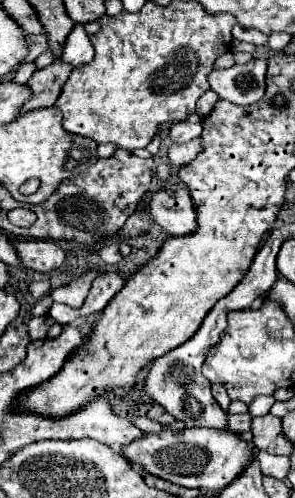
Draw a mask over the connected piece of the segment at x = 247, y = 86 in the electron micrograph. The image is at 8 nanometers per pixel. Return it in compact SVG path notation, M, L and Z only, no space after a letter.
M254 58L248 64L236 64L226 70L212 70L208 76L210 88L232 104L254 104L264 96L264 76L268 62Z

